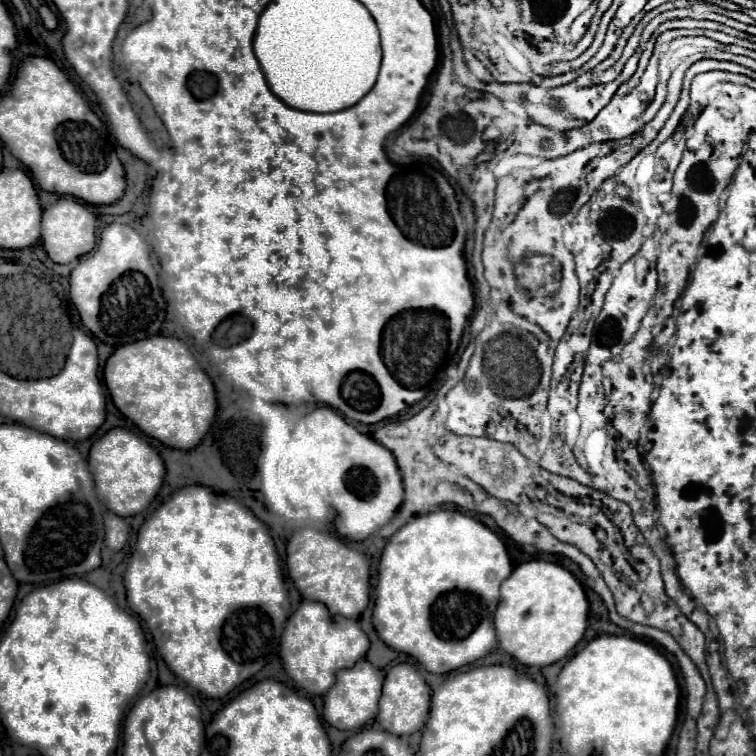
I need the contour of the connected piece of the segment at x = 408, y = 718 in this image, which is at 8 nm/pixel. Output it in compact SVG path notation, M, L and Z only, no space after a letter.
M408 663L394 665L384 679L378 725L392 735L416 733L424 727L424 723L428 719L428 711L430 711L430 689L428 689L422 673Z

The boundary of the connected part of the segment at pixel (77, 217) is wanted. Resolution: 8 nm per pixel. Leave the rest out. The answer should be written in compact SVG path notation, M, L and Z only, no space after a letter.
M60 199L56 205L46 207L42 213L42 245L54 263L72 263L78 257L90 253L96 245L94 231L96 215L76 201Z

